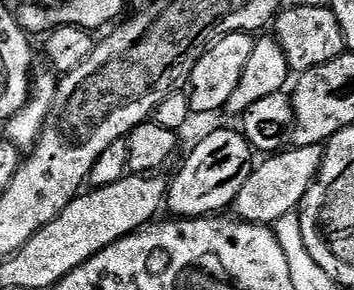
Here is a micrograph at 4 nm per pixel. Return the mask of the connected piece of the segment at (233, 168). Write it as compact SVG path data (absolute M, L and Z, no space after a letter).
M240 129L237 130L213 130L189 155L185 158L185 163L177 170L173 182L167 186L167 206L173 209L178 219L187 218L204 218L206 216L217 216L222 212L228 211L232 207L233 201L239 196L239 192L243 188L243 184L247 184L247 180L251 176L255 165L255 151L244 133Z

